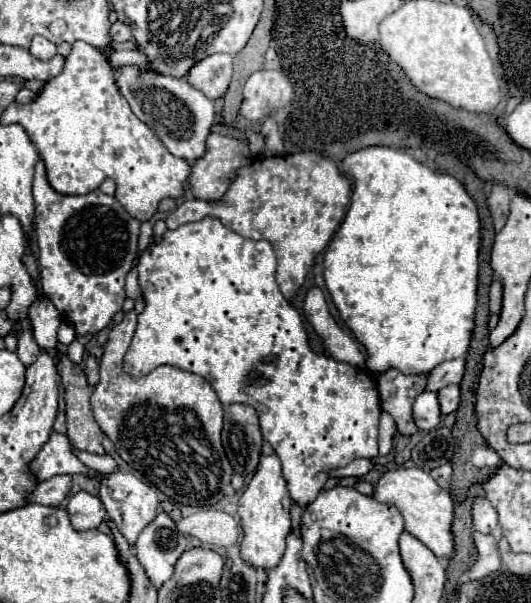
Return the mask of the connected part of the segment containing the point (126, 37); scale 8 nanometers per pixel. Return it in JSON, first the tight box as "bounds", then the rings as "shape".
{"bounds":[110,21,132,43],"shape":[[[116,21],[112,27],[110,27],[110,37],[114,43],[124,43],[124,41],[130,41],[132,39],[132,29],[122,23],[122,21]]]}

